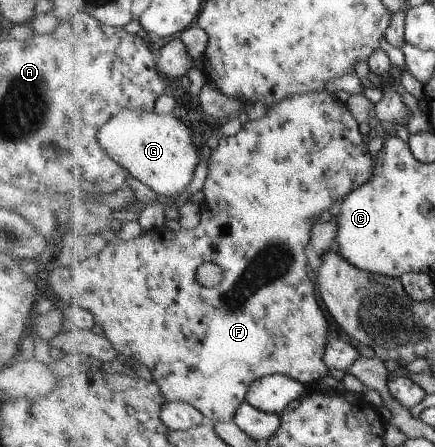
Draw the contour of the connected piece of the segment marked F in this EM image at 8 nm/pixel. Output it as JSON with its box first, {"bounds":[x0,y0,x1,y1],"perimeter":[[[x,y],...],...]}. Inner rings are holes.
{"bounds":[48,90,376,422],"perimeter":[[[322,90],[322,92],[308,92],[308,94],[292,94],[292,96],[288,96],[286,100],[282,100],[282,102],[278,102],[278,104],[274,104],[270,108],[270,112],[268,112],[268,116],[266,118],[258,118],[258,120],[251,120],[249,118],[243,121],[242,130],[235,136],[222,136],[222,139],[219,140],[219,145],[217,149],[213,150],[211,154],[211,159],[209,160],[209,175],[207,176],[207,182],[203,191],[205,192],[206,199],[204,200],[204,218],[201,223],[201,227],[199,229],[190,230],[180,229],[180,230],[171,230],[167,228],[148,231],[141,237],[138,237],[134,240],[120,240],[116,239],[108,244],[107,248],[104,248],[100,254],[96,254],[94,257],[88,258],[85,262],[82,262],[80,265],[77,263],[73,263],[72,265],[63,266],[56,262],[56,266],[54,266],[54,270],[52,270],[52,274],[50,274],[50,278],[48,278],[48,282],[50,282],[50,290],[52,290],[52,294],[54,296],[50,296],[50,300],[56,302],[58,300],[58,304],[61,307],[81,307],[89,312],[94,314],[96,323],[101,332],[103,332],[107,338],[112,342],[114,351],[116,355],[123,358],[129,358],[133,362],[138,362],[139,364],[145,365],[150,369],[153,374],[154,380],[158,382],[161,386],[162,392],[165,394],[165,398],[169,402],[186,402],[196,406],[208,419],[209,422],[233,422],[238,415],[238,410],[242,407],[242,404],[247,402],[247,396],[250,391],[250,388],[253,387],[258,380],[265,378],[269,375],[274,374],[284,374],[290,377],[293,377],[295,380],[302,382],[306,386],[313,386],[314,384],[318,385],[319,382],[328,374],[328,367],[325,364],[324,356],[325,356],[325,347],[326,347],[326,332],[328,332],[328,322],[326,322],[326,316],[324,316],[324,312],[322,312],[322,306],[318,304],[318,292],[316,292],[316,284],[314,284],[314,278],[310,276],[310,262],[308,262],[308,256],[306,256],[306,247],[310,244],[310,240],[312,240],[312,227],[316,223],[316,220],[319,215],[321,215],[325,211],[334,211],[337,207],[335,203],[343,200],[350,192],[356,190],[356,188],[360,188],[360,186],[366,184],[372,175],[374,174],[374,160],[376,158],[372,156],[368,152],[367,148],[367,131],[360,127],[359,123],[354,120],[354,116],[348,111],[347,105],[344,102],[338,100],[337,96],[334,94],[329,94],[326,90]],[[204,262],[218,262],[222,268],[224,268],[224,272],[226,272],[226,278],[224,278],[224,282],[220,284],[220,286],[216,286],[215,288],[206,288],[200,280],[198,280],[198,270],[202,268],[202,264]]]}

